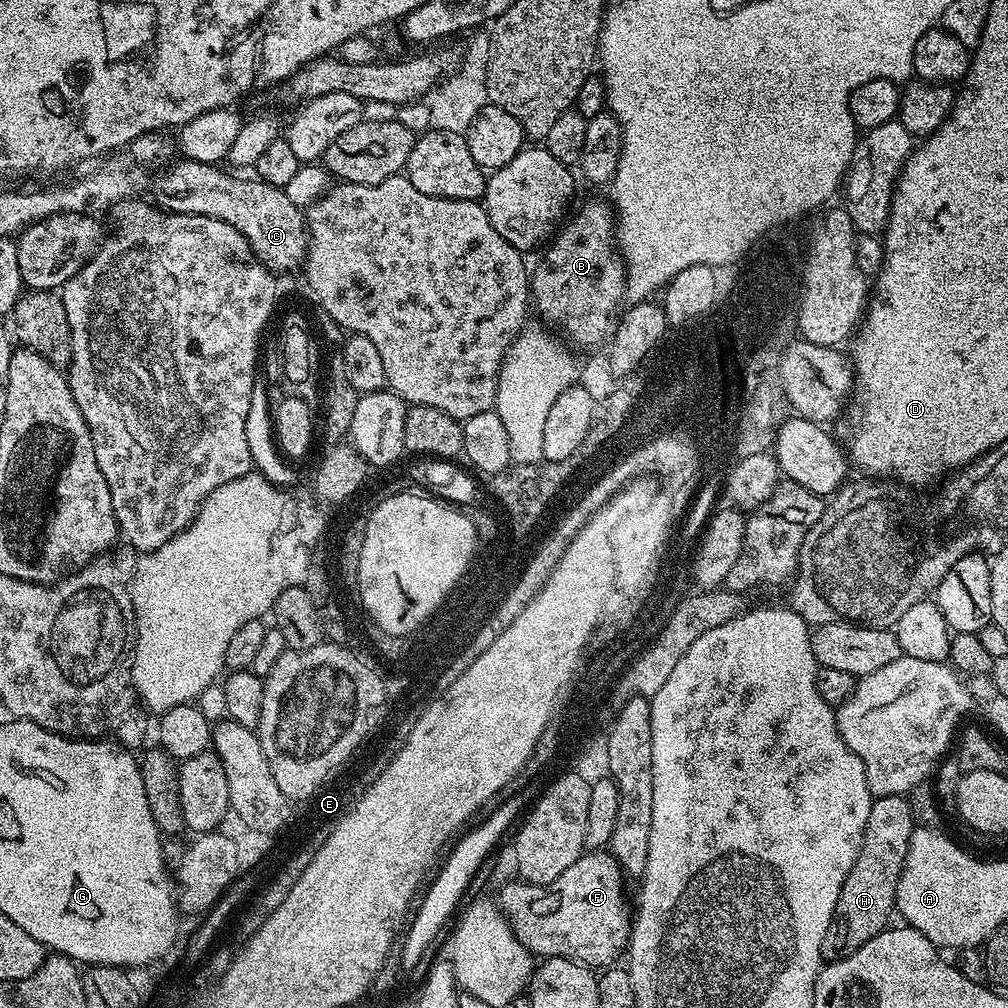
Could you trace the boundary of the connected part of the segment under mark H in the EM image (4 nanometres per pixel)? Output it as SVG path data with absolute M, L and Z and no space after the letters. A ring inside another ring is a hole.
M878 796L873 799L858 858L850 874L846 874L846 882L842 882L835 917L822 942L820 955L825 961L854 954L866 946L870 938L884 931L889 923L888 915L893 915L896 906L896 891L902 878L913 827L912 811L904 796Z

